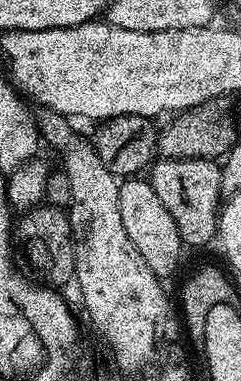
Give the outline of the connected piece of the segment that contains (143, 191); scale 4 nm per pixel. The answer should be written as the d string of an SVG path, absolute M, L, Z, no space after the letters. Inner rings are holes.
M141 176L124 179L119 188L119 213L123 216L123 229L139 256L147 260L147 268L151 268L157 278L168 280L181 262L183 243L175 220L171 220L171 212L167 212L167 207L159 201L153 185Z

